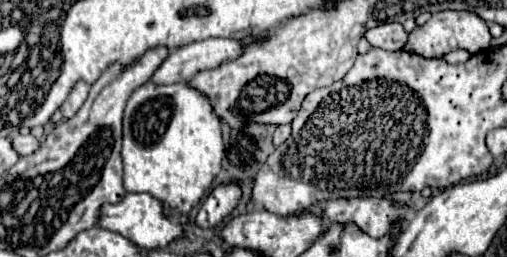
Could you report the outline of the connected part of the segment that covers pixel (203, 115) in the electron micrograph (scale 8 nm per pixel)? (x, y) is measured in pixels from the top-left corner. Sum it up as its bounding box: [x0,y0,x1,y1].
[123,82,223,218]

